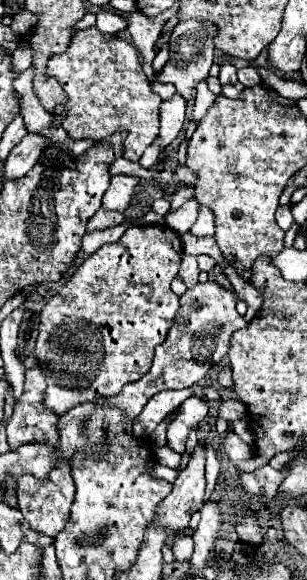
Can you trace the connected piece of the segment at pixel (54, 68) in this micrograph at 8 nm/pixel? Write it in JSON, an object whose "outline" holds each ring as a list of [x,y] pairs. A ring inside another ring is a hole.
{"outline":[[[97,28],[79,30],[75,34],[69,50],[53,56],[49,60],[47,74],[57,78],[59,84],[63,86],[63,90],[69,94],[69,100],[53,112],[53,114],[59,114],[61,110],[69,112],[65,122],[63,122],[63,128],[65,128],[69,138],[73,138],[73,140],[83,140],[83,138],[103,140],[103,138],[111,136],[117,128],[127,128],[129,136],[125,138],[123,158],[127,158],[129,162],[139,162],[143,150],[149,144],[153,144],[153,140],[159,134],[159,104],[161,104],[161,98],[151,92],[149,80],[147,80],[143,66],[141,66],[141,60],[139,60],[139,52],[129,42],[125,42],[117,36],[101,34]]]}

